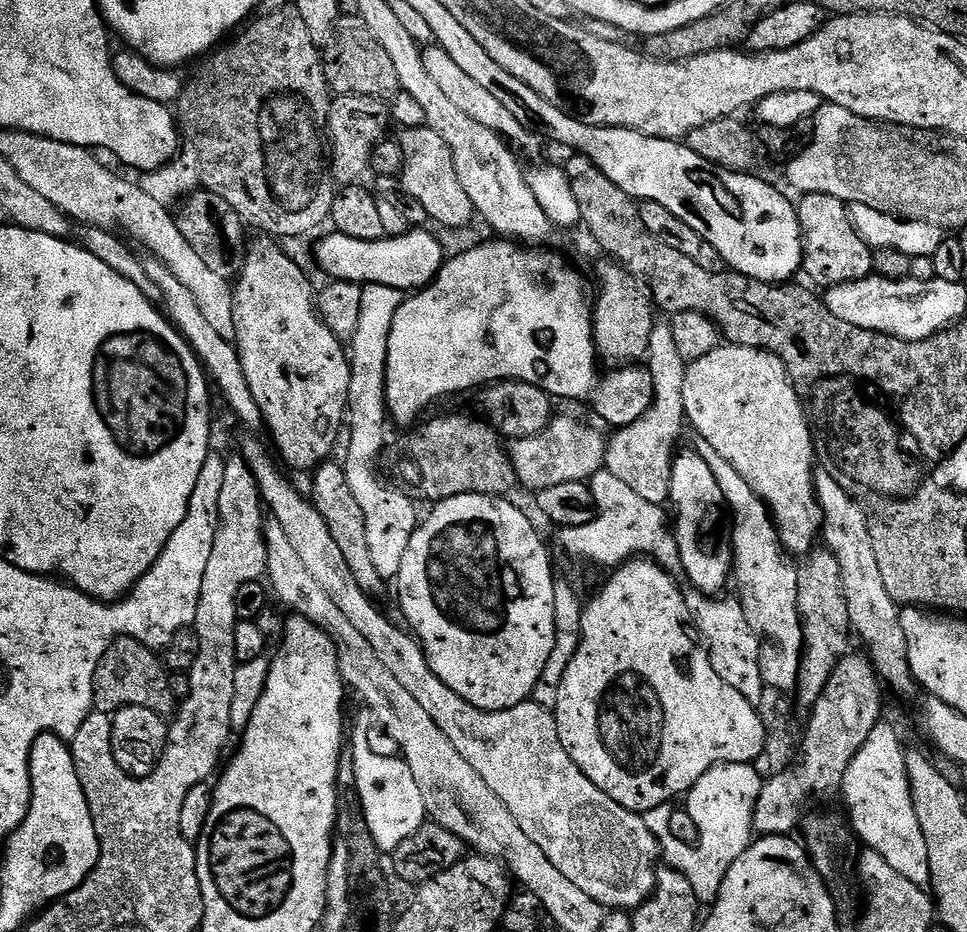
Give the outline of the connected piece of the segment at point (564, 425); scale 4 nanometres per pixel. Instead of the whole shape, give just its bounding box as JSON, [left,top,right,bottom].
[506,415,606,490]

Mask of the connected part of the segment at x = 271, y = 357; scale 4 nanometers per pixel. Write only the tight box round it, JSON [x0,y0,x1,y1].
[232,238,351,470]

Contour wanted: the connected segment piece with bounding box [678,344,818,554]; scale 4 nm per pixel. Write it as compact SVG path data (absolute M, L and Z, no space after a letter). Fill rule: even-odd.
M738 344L720 347L697 355L693 359L697 360L685 367L678 393L679 407L682 412L684 408L684 416L692 423L693 430L720 455L717 457L728 464L767 505L779 543L789 553L807 553L813 547L812 539L816 540L818 536L818 514L814 509L810 470L814 449L788 372L778 357L760 348L742 348Z

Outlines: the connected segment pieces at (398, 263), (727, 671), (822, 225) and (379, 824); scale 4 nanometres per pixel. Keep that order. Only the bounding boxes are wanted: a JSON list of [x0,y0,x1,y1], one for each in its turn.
[[316,230,445,290],[682,590,762,698],[795,194,873,288],[337,755,426,852]]

